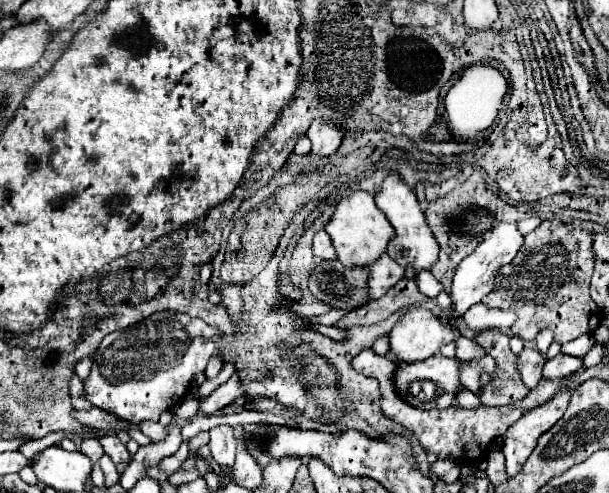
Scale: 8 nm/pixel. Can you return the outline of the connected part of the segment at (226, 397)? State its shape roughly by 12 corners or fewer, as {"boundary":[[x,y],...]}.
{"boundary":[[235,372],[201,398],[199,412],[209,416],[245,394]]}

